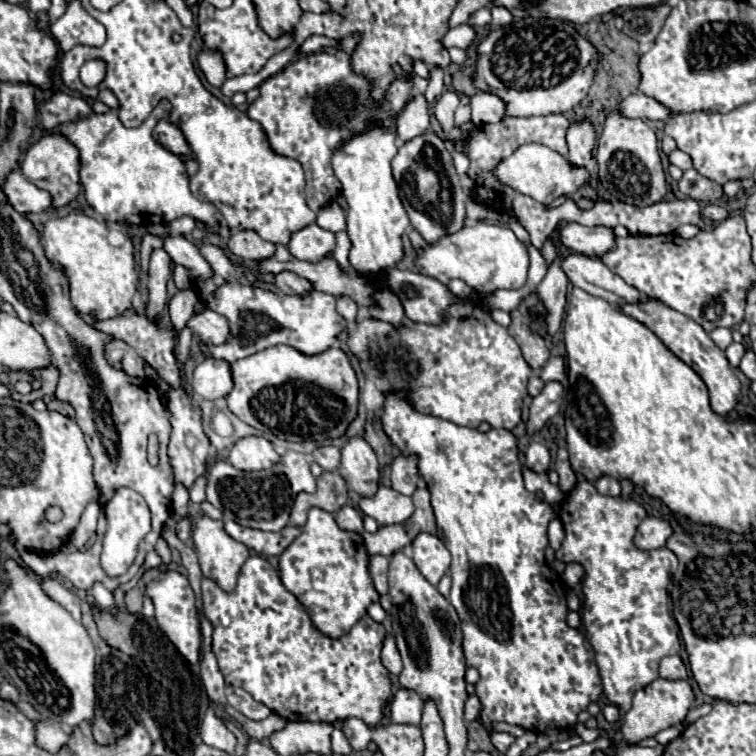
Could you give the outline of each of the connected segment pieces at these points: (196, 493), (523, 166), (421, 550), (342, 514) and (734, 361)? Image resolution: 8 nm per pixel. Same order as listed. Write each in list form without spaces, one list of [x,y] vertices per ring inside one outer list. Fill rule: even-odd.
[[[202,476],[202,478],[198,478],[198,480],[192,484],[192,488],[190,488],[190,500],[192,500],[192,502],[202,502],[202,500],[206,498],[204,488],[206,488],[206,478]]]
[[[524,144],[520,146],[512,156],[504,158],[496,168],[494,168],[494,176],[510,186],[512,190],[526,194],[542,204],[550,204],[552,200],[556,200],[558,196],[570,196],[574,194],[580,186],[584,186],[590,180],[590,174],[586,168],[574,168],[570,166],[570,162],[566,162],[564,156],[560,156],[558,152],[542,146],[542,144]]]
[[[420,532],[412,544],[414,544],[414,564],[418,566],[422,576],[436,586],[450,566],[448,548],[436,534],[430,532]]]
[[[352,506],[340,508],[340,510],[334,514],[334,520],[336,520],[336,524],[338,524],[342,530],[358,532],[358,534],[364,532],[364,526],[362,526],[362,514],[360,514],[356,508],[352,508]]]
[[[732,342],[732,344],[726,348],[726,358],[728,358],[730,366],[734,366],[734,368],[738,366],[742,354],[744,354],[744,346],[742,346],[740,342]]]

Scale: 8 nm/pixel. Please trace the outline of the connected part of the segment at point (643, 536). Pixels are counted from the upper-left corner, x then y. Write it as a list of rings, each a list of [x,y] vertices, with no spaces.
[[[646,516],[642,520],[642,524],[638,526],[640,536],[636,534],[634,542],[638,548],[642,550],[654,550],[654,548],[664,548],[666,540],[674,534],[672,526],[668,520],[662,518],[654,518],[654,516]]]

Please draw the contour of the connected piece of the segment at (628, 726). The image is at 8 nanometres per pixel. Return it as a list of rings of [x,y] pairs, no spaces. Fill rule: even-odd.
[[[656,678],[652,684],[648,684],[646,688],[638,690],[634,694],[632,708],[626,712],[624,722],[622,722],[622,728],[620,728],[620,732],[624,736],[624,742],[638,744],[640,740],[650,738],[650,736],[654,736],[656,732],[660,732],[664,728],[670,728],[670,726],[680,724],[686,718],[688,710],[692,708],[694,700],[696,700],[696,696],[694,696],[692,684],[688,680]]]

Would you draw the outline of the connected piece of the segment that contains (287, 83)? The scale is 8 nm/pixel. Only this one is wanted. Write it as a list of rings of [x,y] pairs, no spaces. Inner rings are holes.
[[[340,50],[334,54],[314,52],[300,54],[300,58],[292,60],[282,72],[264,80],[260,84],[260,96],[248,106],[248,116],[260,122],[270,148],[276,154],[294,158],[302,164],[306,174],[306,202],[314,212],[320,212],[340,196],[338,178],[330,170],[330,154],[334,152],[334,146],[338,146],[342,138],[354,134],[354,130],[362,130],[370,120],[380,120],[390,126],[390,118],[410,96],[414,96],[412,82],[406,80],[394,82],[390,98],[382,104],[370,102],[368,90],[370,82],[366,82],[366,78],[350,74],[348,54]]]

